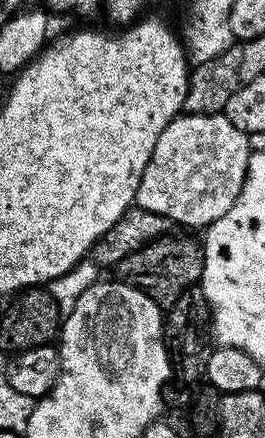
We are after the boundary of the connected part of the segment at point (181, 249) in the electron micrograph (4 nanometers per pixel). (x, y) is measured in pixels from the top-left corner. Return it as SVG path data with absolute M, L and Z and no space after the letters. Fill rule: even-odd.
M167 235L162 236L160 240L154 240L152 244L135 250L133 256L128 256L119 265L119 271L122 272L120 275L125 283L143 289L162 310L169 309L180 292L194 287L200 281L205 265L203 248L198 241L196 244L185 236L175 236Z

